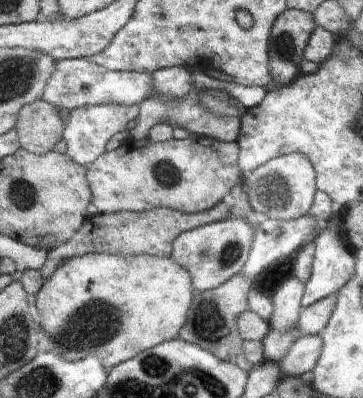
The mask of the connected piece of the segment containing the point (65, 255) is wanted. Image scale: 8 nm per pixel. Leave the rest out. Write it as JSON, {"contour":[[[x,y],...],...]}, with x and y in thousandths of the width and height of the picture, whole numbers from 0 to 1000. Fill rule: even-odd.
{"contour":[[[612,505],[556,538],[496,538],[485,528],[457,528],[457,523],[419,523],[419,528],[391,528],[391,533],[331,528],[306,538],[270,535],[248,548],[240,545],[226,573],[209,578],[171,618],[154,618],[132,633],[127,658],[110,673],[110,688],[121,704],[138,704],[149,678],[160,678],[160,668],[171,668],[171,658],[182,658],[193,648],[237,643],[237,638],[410,641],[466,648],[477,611],[496,588],[540,570],[584,563],[584,558],[623,553],[628,545],[634,545],[634,530]]]}

